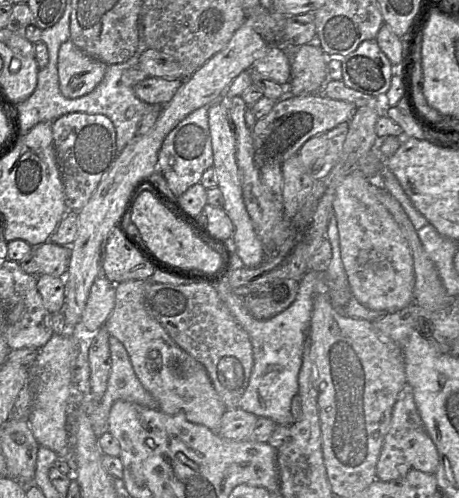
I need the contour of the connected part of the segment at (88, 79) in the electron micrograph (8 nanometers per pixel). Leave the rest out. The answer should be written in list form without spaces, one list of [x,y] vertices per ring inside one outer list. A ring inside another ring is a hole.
[[[70,39],[61,44],[57,69],[61,93],[70,99],[92,92],[103,80],[107,64],[95,59]]]

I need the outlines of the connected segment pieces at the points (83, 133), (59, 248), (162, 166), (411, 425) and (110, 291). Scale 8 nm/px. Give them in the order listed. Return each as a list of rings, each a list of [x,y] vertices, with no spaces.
[[[73,112],[52,122],[52,134],[65,205],[68,211],[80,211],[118,155],[115,127],[105,115]]]
[[[45,242],[33,247],[33,254],[38,266],[38,275],[65,278],[71,256],[70,246]]]
[[[200,107],[180,121],[165,137],[159,150],[158,170],[176,197],[180,197],[188,188],[199,183],[205,170],[213,166],[208,107]]]
[[[406,383],[397,396],[392,410],[389,430],[384,438],[376,466],[377,479],[389,482],[405,476],[410,470],[435,474],[439,453],[419,415],[412,387]]]
[[[104,275],[91,286],[80,326],[86,335],[96,333],[108,320],[115,305],[115,284]]]

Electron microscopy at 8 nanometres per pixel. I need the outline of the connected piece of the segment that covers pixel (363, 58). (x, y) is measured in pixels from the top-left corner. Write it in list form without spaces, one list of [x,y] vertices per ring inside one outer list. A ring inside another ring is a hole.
[[[375,39],[363,41],[358,48],[343,57],[342,81],[356,91],[377,97],[385,94],[391,86],[391,78],[396,69],[382,52]]]

